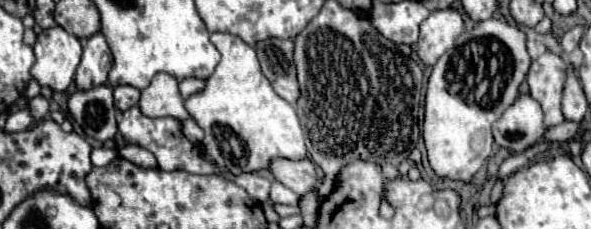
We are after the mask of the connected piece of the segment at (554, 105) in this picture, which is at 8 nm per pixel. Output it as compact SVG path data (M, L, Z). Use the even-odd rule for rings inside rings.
M554 52L540 54L528 72L530 96L542 106L546 126L558 126L566 118L562 114L562 94L568 76L568 64Z

